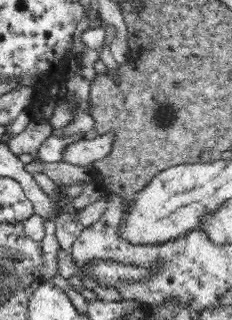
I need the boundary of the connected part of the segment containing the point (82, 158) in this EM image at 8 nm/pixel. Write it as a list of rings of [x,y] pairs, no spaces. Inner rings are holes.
[[[104,134],[94,140],[82,138],[82,140],[66,146],[62,162],[72,164],[72,166],[80,166],[80,168],[92,166],[96,160],[104,160],[106,156],[110,156],[112,144],[114,144],[114,134]]]

